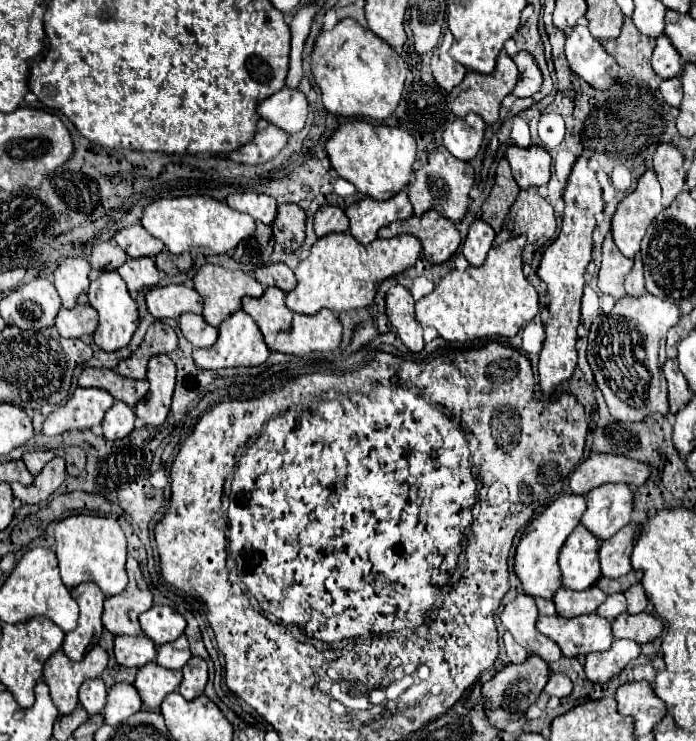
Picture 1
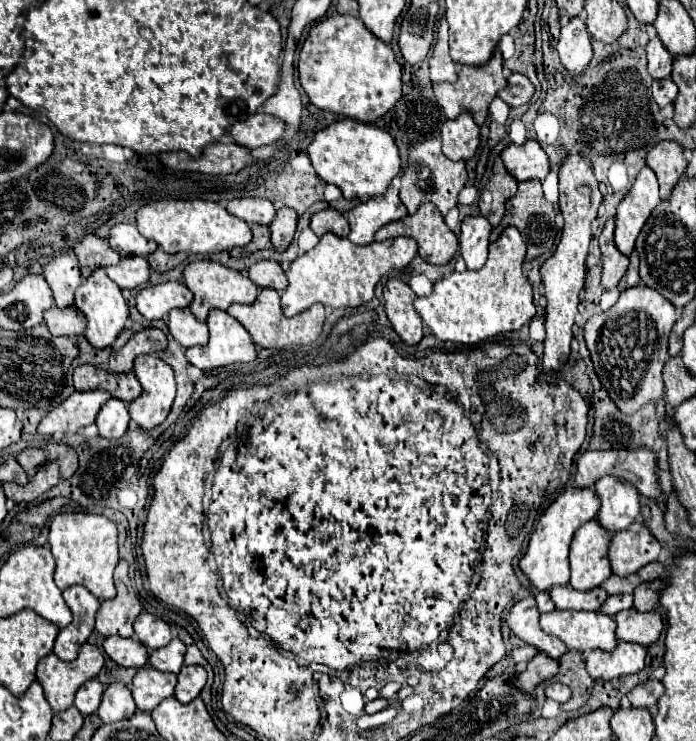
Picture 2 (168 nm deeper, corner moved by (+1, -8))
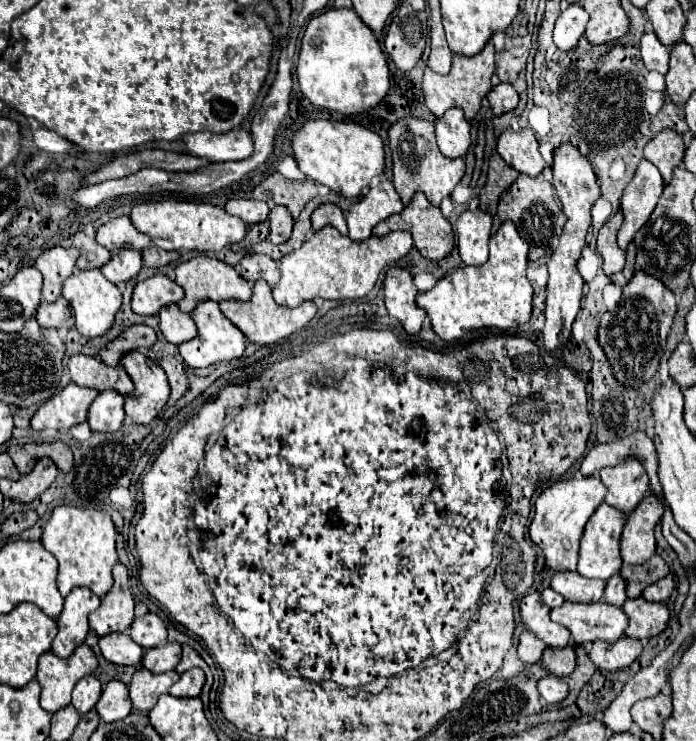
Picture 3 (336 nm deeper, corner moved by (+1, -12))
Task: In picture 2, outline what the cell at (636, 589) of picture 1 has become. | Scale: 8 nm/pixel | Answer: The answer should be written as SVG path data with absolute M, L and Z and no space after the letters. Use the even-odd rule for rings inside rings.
M653 580L653 582L643 582L639 584L639 588L633 592L635 596L635 608L639 610L653 610L657 600L659 600L659 590L663 590L663 580Z

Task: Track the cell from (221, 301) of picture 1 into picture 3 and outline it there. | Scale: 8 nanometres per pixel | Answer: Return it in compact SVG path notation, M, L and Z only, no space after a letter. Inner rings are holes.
M195 256L189 262L183 262L175 268L175 282L185 290L185 300L179 304L179 308L185 314L193 314L193 308L199 302L213 300L213 302L223 302L223 300L249 300L251 296L251 286L247 280L227 262L221 262L211 256Z

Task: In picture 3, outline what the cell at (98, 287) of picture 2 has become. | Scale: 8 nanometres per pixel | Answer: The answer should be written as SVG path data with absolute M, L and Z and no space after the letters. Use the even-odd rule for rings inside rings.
M99 268L91 270L75 270L69 280L63 284L63 298L69 300L73 314L75 314L75 328L85 336L85 338L99 338L109 332L109 328L115 322L115 314L121 308L121 292L113 282L109 282Z

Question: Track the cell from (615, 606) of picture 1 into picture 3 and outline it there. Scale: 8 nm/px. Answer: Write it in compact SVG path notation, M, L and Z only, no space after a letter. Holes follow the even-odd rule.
M619 576L609 578L603 600L607 604L613 604L613 606L623 606L623 602L627 600L627 594L625 594L625 582Z

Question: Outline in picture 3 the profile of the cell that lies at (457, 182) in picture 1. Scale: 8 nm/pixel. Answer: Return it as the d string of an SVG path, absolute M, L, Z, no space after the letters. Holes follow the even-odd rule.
M417 118L397 120L389 128L389 148L393 154L393 186L407 206L413 194L423 192L433 206L441 206L441 200L451 196L453 188L465 176L465 160L449 160L443 156L435 144L435 128L431 122Z

